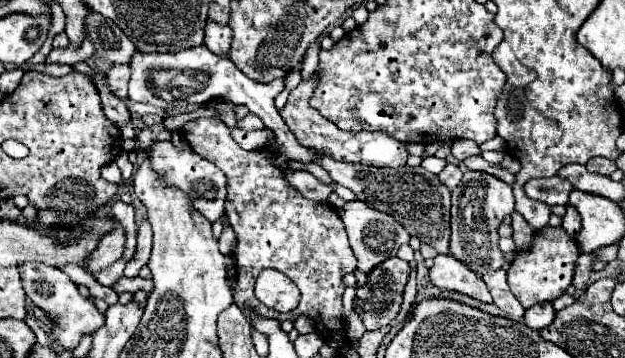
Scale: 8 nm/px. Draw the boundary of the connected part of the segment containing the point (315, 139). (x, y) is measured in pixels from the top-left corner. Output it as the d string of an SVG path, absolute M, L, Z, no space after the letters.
M319 68L313 72L309 80L301 80L297 88L289 92L289 100L285 108L279 112L289 130L295 134L301 146L315 150L317 154L321 152L323 156L331 156L341 162L351 162L351 164L365 164L365 166L377 166L377 168L401 168L407 162L407 148L403 142L391 138L389 134L383 132L343 132L339 130L333 122L327 122L319 112L315 112L309 104L313 90L319 80Z

